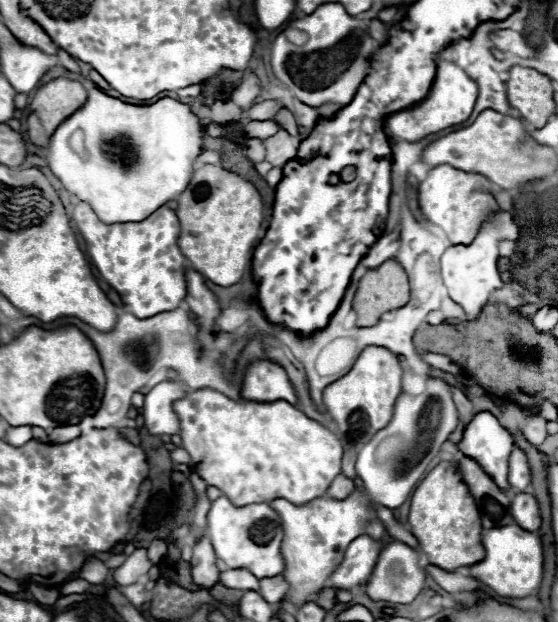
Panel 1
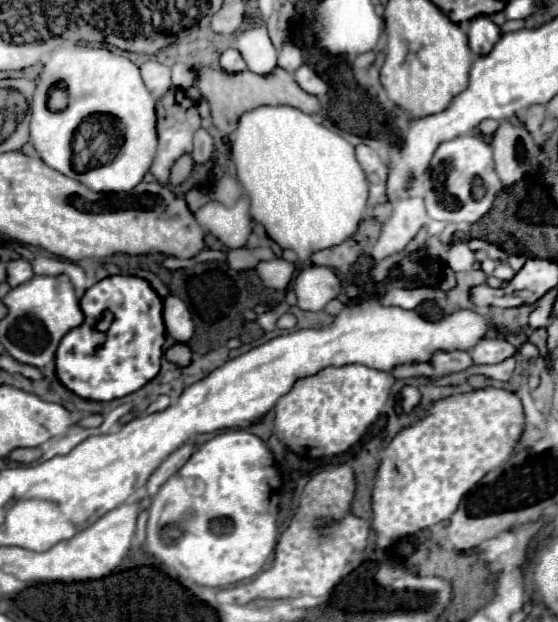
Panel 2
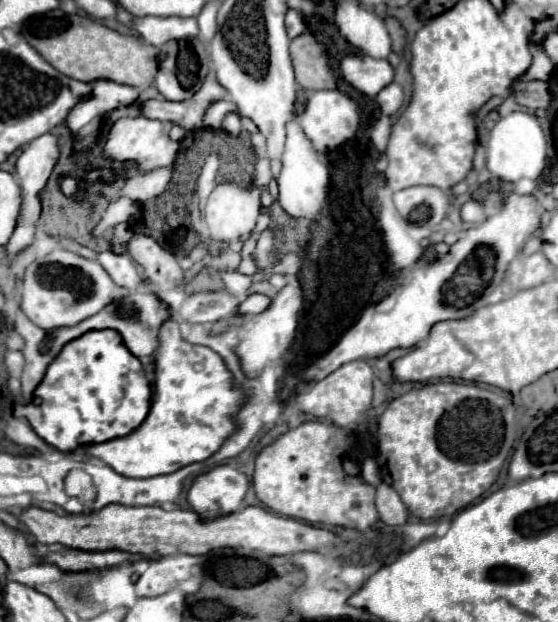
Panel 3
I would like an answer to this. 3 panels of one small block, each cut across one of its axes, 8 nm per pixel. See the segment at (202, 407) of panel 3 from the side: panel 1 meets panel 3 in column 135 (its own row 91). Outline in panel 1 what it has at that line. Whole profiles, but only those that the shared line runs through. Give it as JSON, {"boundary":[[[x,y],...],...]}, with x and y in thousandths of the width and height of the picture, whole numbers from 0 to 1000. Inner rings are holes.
{"boundary":[[[785,96],[781,100],[778,135],[774,135],[771,151],[763,154],[763,161],[756,161],[742,174],[699,183],[692,190],[692,196],[688,196],[688,209],[692,209],[692,215],[699,222],[728,225],[728,228],[749,228],[749,225],[763,222],[767,215],[789,212],[796,206],[806,206],[806,203],[817,203],[817,199],[839,193],[842,183],[846,183],[846,177],[849,177],[853,158],[857,158],[857,138],[853,138],[853,132],[828,109],[821,109],[817,103]]]}

